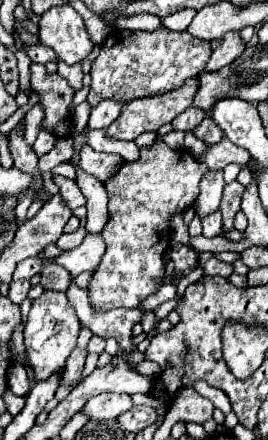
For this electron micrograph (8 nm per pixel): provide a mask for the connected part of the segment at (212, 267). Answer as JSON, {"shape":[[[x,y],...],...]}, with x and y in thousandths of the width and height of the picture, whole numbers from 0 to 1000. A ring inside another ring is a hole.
{"shape":[[[780,586],[757,609],[765,609],[765,623],[772,623],[772,627],[862,627],[862,623],[869,623],[862,600],[817,595],[810,586]]]}

